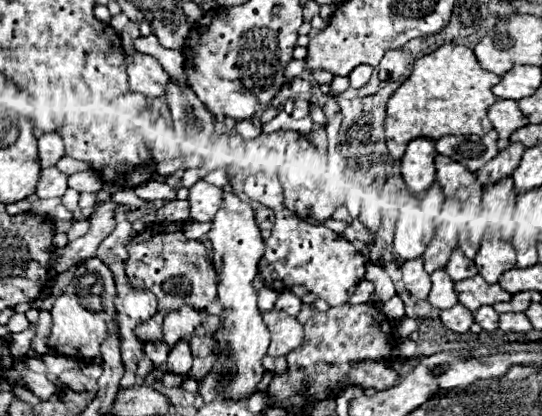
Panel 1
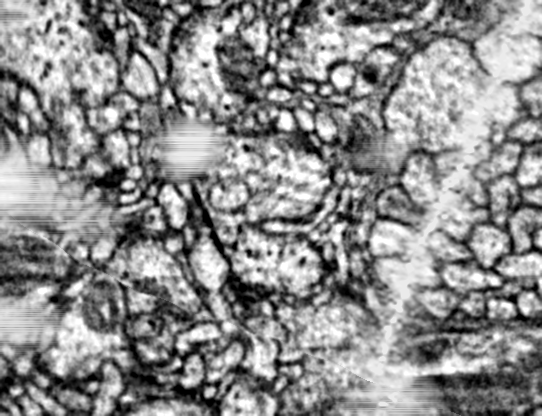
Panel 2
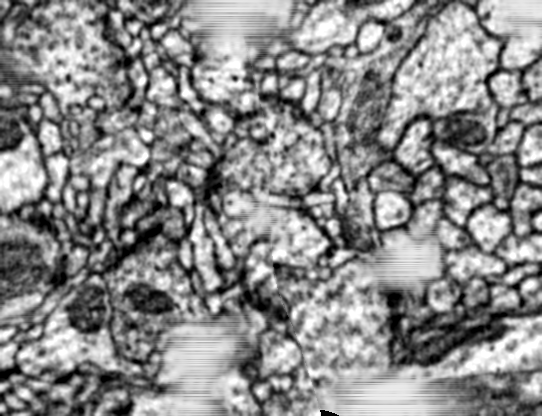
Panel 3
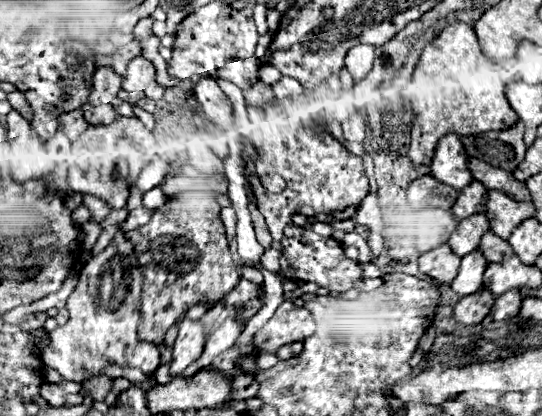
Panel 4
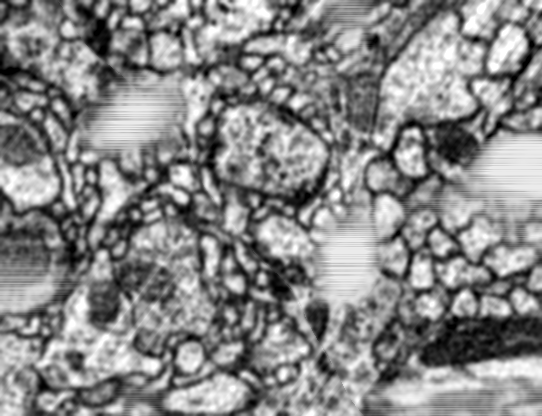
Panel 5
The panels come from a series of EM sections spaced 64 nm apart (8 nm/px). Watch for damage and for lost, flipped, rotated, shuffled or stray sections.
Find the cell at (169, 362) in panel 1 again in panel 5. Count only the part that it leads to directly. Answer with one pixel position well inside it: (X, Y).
(190, 354)

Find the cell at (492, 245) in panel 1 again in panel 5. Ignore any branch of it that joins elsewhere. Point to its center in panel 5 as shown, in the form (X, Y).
(483, 234)

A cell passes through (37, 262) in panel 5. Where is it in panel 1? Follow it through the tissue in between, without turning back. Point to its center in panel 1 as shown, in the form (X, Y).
(6, 256)

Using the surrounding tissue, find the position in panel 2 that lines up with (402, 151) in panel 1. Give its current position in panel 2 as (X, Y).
(403, 166)

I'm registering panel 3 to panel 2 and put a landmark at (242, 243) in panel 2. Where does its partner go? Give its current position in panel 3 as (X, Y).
(256, 252)

